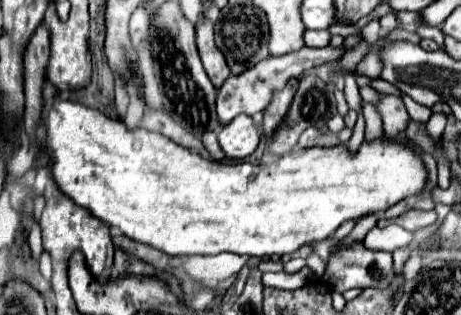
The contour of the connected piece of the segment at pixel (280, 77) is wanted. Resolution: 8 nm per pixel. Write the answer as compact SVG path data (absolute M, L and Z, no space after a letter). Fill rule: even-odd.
M304 47L304 49L298 49L294 53L286 53L282 57L272 57L272 59L264 59L264 61L258 61L254 67L246 69L244 73L238 73L238 75L230 75L228 81L220 87L218 91L218 101L216 101L216 111L218 111L218 119L220 123L230 123L236 115L240 113L246 113L246 115L254 115L254 113L260 113L268 107L268 103L272 101L272 95L274 95L274 89L282 89L288 79L292 77L300 77L302 73L310 71L312 67L316 65L322 65L322 63L332 63L332 61L338 61L342 55L346 53L344 47L322 47L322 49L312 49L312 47Z

